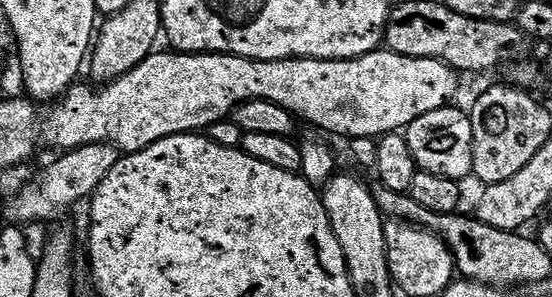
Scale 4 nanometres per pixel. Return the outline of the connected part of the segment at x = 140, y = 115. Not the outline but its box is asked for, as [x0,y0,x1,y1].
[46,52,460,155]

